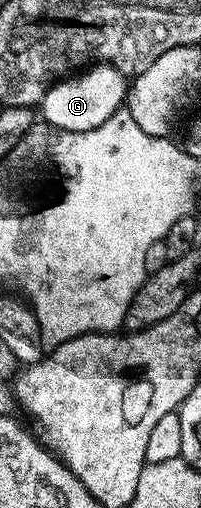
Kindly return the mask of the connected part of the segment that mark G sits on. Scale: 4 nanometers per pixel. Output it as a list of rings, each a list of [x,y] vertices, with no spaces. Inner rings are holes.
[[[100,62],[60,80],[47,91],[41,105],[42,123],[61,132],[93,130],[109,119],[118,108],[124,107],[128,91],[128,77],[114,64]]]

